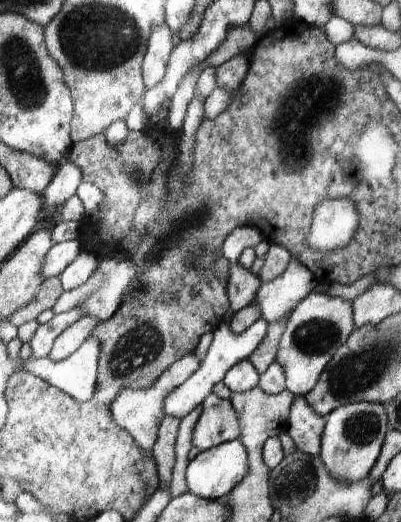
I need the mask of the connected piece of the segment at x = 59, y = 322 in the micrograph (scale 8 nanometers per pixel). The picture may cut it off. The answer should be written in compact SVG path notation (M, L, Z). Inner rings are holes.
M79 306L76 310L57 314L53 320L47 322L45 325L41 325L38 328L36 335L29 343L34 349L34 358L47 359L50 357L59 336L83 315L85 315L84 311Z

